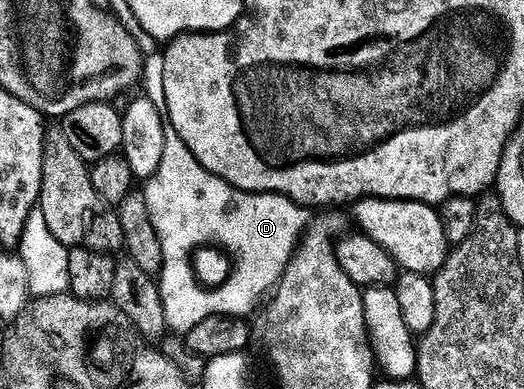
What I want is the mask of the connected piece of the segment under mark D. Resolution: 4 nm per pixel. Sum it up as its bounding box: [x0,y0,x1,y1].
[142,128,310,299]

